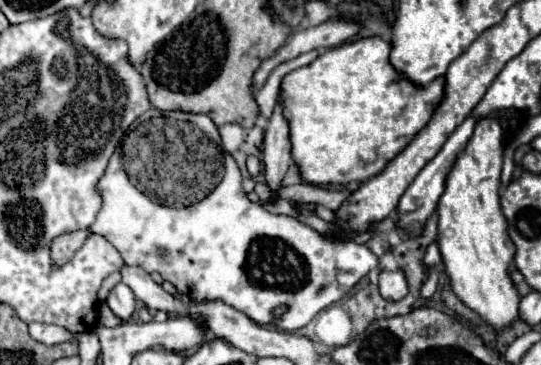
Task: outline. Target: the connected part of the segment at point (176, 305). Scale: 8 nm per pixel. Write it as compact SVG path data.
M124 265L120 273L122 273L122 281L134 291L136 299L146 303L148 309L162 309L162 311L176 311L176 313L182 313L182 309L186 309L182 301L174 299L160 285L156 285L142 267Z

